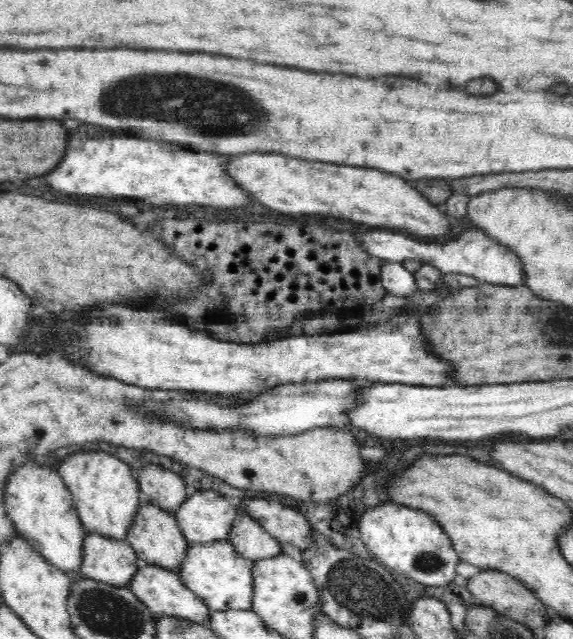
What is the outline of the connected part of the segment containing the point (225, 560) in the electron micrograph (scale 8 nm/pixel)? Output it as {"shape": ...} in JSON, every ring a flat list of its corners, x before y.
{"shape":[[219,540,205,544,191,543,183,558,179,577,211,611,252,610,254,596,253,561,243,558,232,542]]}

